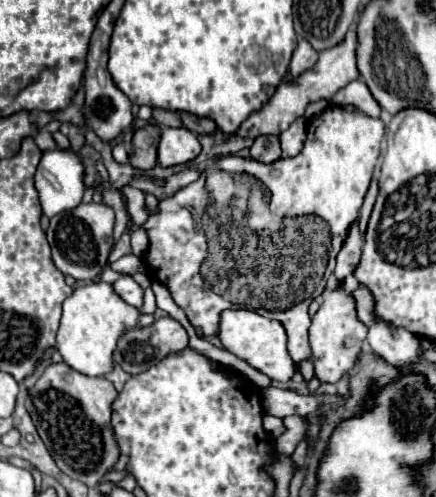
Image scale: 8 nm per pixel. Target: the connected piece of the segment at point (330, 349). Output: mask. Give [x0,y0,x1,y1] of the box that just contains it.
[310,283,368,383]

